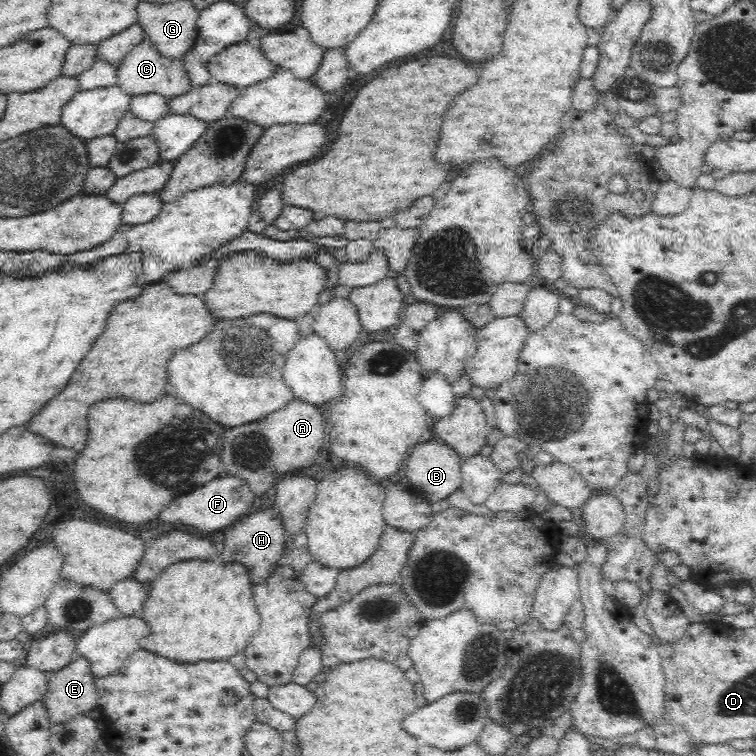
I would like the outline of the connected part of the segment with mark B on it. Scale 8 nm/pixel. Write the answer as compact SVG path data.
M434 439L418 443L411 450L406 463L407 485L418 496L424 496L431 504L440 501L461 488L461 458L448 443Z

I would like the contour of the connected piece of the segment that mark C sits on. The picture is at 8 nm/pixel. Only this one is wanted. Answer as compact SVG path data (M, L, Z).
M145 39L134 50L125 54L118 64L117 84L133 97L149 92L158 92L172 98L192 90L195 86L192 85L192 80L189 78L186 67L184 67L183 59L166 57L156 48L154 42Z

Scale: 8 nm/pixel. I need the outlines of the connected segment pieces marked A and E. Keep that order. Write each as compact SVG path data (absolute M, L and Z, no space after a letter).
M296 397L288 406L260 420L230 428L226 432L222 464L226 466L226 472L246 479L251 490L260 496L281 478L314 462L320 448L324 446L324 422L327 420L324 420L320 406Z
M80 657L70 661L64 668L51 672L47 691L42 699L52 723L66 722L77 714L87 713L98 707L100 693L90 668L90 661L86 657Z

